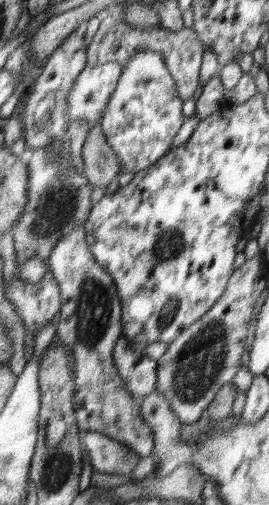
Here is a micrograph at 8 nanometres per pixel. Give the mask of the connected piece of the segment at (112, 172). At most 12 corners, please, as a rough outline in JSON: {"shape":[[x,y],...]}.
{"shape":[[100,122],[82,148],[83,174],[89,184],[107,187],[119,176],[112,147]]}

